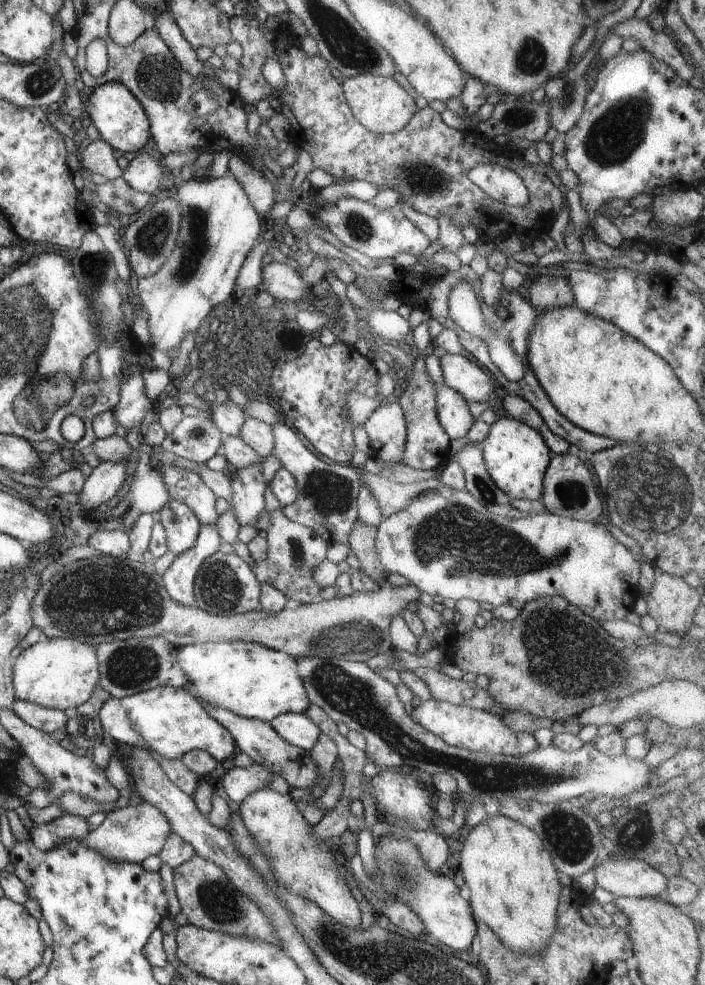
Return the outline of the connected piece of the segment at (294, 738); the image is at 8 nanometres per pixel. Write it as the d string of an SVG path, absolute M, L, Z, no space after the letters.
M305 713L280 714L269 724L280 738L302 750L312 750L322 735L320 728Z

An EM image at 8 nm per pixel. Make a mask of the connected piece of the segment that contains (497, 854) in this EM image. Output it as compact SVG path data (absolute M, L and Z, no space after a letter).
M492 816L470 829L460 852L460 870L470 889L468 902L476 921L484 922L496 938L514 952L538 954L556 932L563 886L542 840L506 818Z

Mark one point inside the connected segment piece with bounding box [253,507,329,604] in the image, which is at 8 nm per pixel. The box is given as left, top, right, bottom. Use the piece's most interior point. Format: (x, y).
(294, 551)

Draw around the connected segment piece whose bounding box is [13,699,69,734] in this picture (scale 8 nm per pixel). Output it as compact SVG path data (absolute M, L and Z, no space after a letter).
M14 700L13 712L26 724L46 734L66 731L69 720L62 710L38 706L24 700Z

